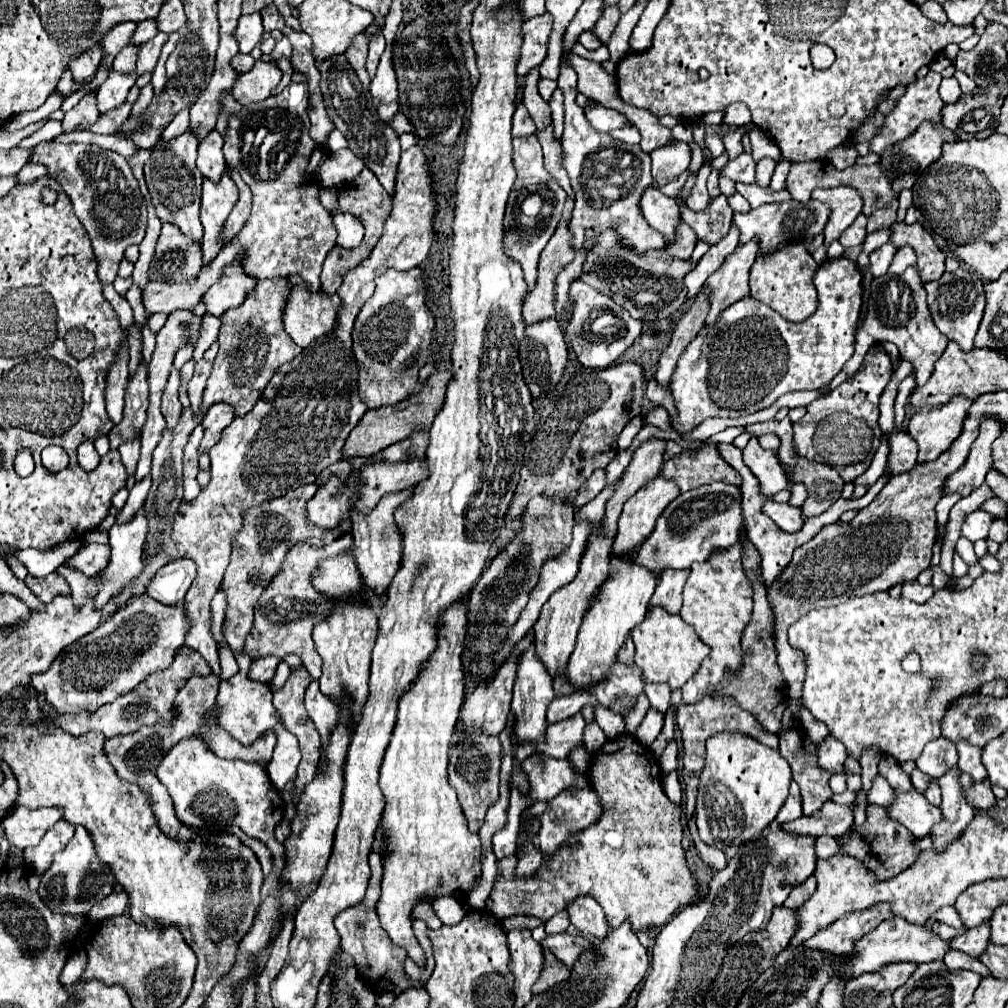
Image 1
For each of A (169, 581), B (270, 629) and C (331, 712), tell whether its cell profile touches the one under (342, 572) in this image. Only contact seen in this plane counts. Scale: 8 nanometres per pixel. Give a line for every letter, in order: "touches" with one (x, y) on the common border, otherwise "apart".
A: apart
B: touches (328, 610)
C: touches (326, 694)

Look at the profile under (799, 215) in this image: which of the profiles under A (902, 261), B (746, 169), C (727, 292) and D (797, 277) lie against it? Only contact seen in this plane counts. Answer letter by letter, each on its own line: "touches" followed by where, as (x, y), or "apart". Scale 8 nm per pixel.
A: apart
B: apart
C: touches (752, 239)
D: touches (784, 246)

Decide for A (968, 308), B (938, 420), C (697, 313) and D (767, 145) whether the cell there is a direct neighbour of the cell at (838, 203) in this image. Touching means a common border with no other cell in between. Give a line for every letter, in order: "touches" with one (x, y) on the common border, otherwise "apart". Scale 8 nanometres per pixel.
A: apart
B: apart
C: apart
D: apart

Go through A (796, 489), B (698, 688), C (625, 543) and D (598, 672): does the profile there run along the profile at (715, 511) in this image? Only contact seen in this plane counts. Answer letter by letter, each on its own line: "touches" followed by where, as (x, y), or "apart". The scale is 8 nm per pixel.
A: apart
B: touches (712, 553)
C: touches (656, 520)
D: touches (643, 565)

